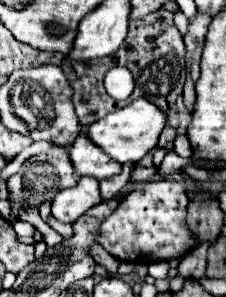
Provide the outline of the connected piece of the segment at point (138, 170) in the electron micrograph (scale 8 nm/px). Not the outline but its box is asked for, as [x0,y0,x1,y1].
[131,152,157,182]

